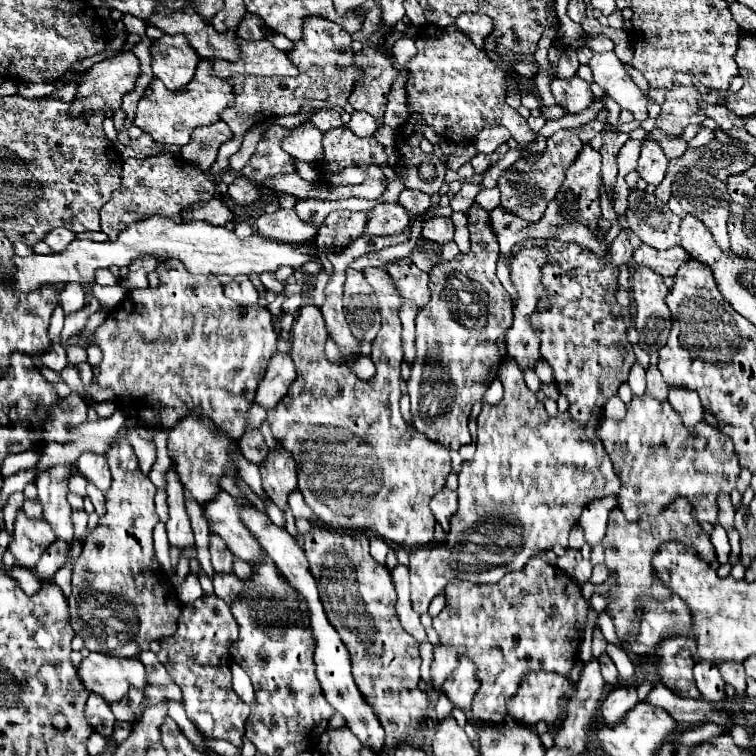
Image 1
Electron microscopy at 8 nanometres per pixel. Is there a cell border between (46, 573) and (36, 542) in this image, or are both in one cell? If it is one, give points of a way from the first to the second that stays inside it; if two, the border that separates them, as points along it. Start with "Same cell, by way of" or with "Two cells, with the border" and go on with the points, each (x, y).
Two cells, with the border (34, 570), (35, 565), (39, 562), (40, 556), (43, 555), (45, 549), (47, 549), (48, 547), (48, 544), (54, 543), (56, 540)

